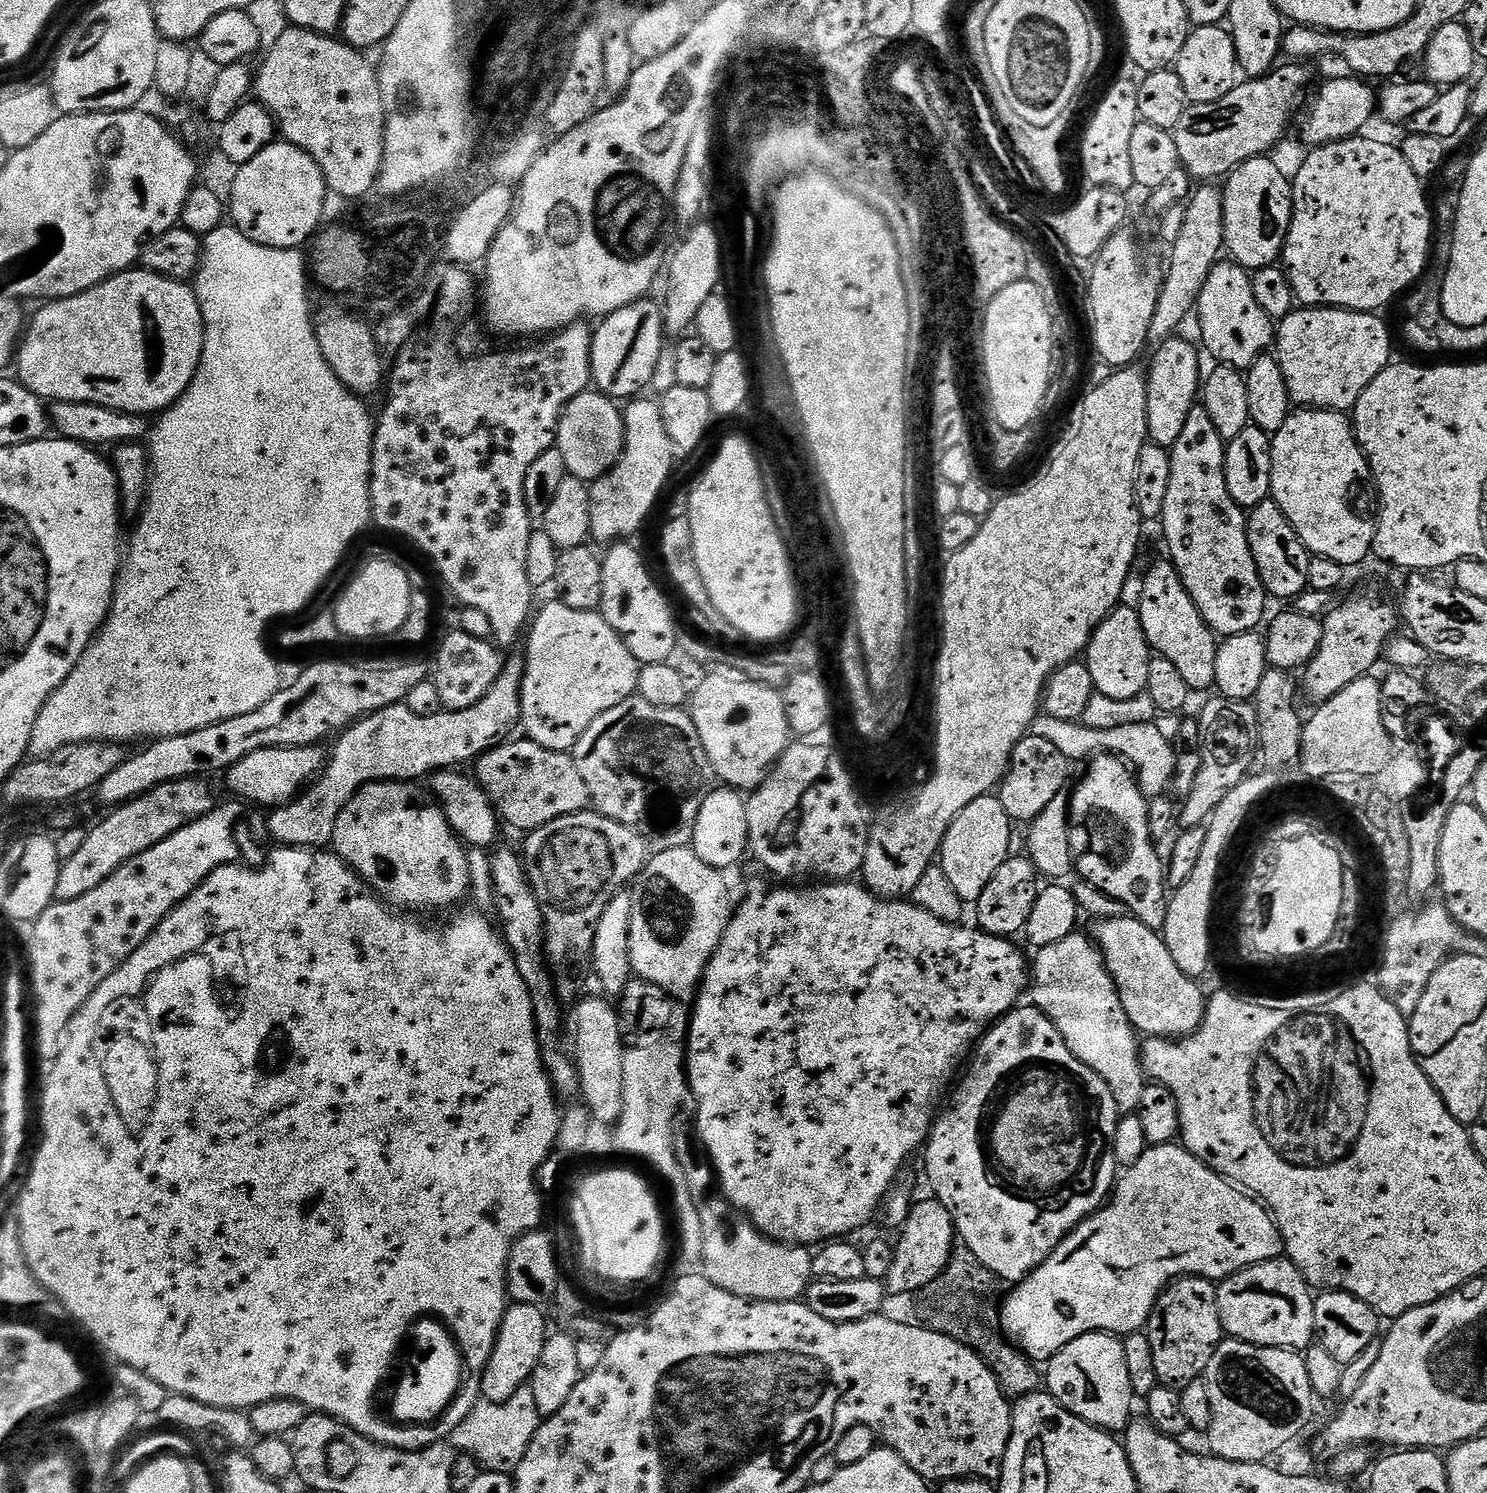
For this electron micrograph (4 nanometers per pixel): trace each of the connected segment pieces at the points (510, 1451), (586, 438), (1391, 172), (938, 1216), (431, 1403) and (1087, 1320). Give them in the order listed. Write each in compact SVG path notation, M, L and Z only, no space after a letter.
M525 1386L517 1390L506 1402L490 1402L481 1399L470 1414L452 1431L450 1443L461 1453L471 1453L485 1469L511 1473L522 1462L542 1417L538 1402L534 1402L534 1390Z
M595 390L578 394L564 408L556 431L556 447L562 458L566 458L570 476L585 482L603 478L624 452L624 418L617 401Z
M1357 134L1347 140L1336 140L1333 144L1313 147L1309 151L1312 153L1301 162L1300 169L1297 170L1292 180L1294 210L1292 211L1292 225L1284 243L1282 264L1288 274L1292 295L1301 305L1348 308L1351 312L1376 312L1386 307L1399 292L1407 293L1421 279L1419 276L1423 274L1424 267L1428 264L1428 247L1432 244L1434 216L1430 211L1430 200L1424 197L1425 185L1414 174L1414 170L1410 170L1406 158L1402 158L1399 147L1395 143L1387 144L1384 140L1367 140L1366 137L1367 135Z
M935 1198L917 1199L913 1203L904 1227L899 1229L900 1241L895 1241L894 1266L890 1266L890 1274L886 1281L889 1293L904 1296L907 1292L923 1293L946 1270L952 1253L958 1244L956 1224L952 1221L950 1210L942 1206Z
M437 1319L418 1320L413 1325L411 1340L413 1355L394 1396L393 1419L402 1424L429 1424L447 1411L459 1391L462 1383L462 1357L451 1331Z
M1179 1143L1150 1146L1142 1154L1142 1158L1138 1158L1138 1162L1134 1162L1134 1166L1123 1169L1107 1203L1101 1206L1097 1212L1093 1212L1091 1216L1087 1216L1075 1230L1068 1233L1064 1237L1064 1241L1050 1254L1050 1258L1046 1258L1046 1262L1042 1262L1042 1266L1035 1268L1028 1277L1013 1287L1016 1289L1005 1298L1004 1305L998 1308L998 1324L1000 1320L999 1327L1002 1329L1003 1335L1011 1340L1029 1360L1047 1362L1052 1359L1054 1354L1058 1354L1058 1350L1062 1350L1062 1346L1074 1342L1074 1338L1078 1338L1082 1334L1110 1332L1123 1338L1139 1333L1147 1325L1150 1314L1156 1305L1156 1299L1163 1294L1164 1289L1172 1281L1179 1280L1182 1276L1200 1276L1203 1280L1219 1282L1225 1280L1227 1276L1242 1271L1243 1268L1277 1259L1283 1252L1284 1240L1280 1237L1280 1229L1277 1228L1276 1221L1272 1219L1271 1212L1257 1197L1225 1180L1213 1168L1207 1168L1201 1160L1190 1155L1187 1148Z

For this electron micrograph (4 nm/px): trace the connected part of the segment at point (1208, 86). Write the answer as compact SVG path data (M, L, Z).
M1218 24L1193 27L1186 38L1186 46L1182 46L1178 54L1174 70L1178 78L1182 78L1182 87L1186 89L1189 104L1218 102L1218 98L1226 98L1226 94L1230 94L1230 90L1234 90L1242 80L1231 31Z

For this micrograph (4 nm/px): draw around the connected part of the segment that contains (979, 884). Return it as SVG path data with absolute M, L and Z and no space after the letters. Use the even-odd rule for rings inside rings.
M992 794L970 802L970 806L954 818L940 844L938 867L946 874L950 886L954 886L954 894L958 894L960 900L974 902L979 898L998 866L1008 860L1013 851L1012 828L1014 821L1006 814L999 798Z

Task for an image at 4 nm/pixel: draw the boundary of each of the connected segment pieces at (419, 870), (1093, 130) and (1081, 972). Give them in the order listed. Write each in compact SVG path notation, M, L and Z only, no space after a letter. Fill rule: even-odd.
M402 780L363 784L338 814L332 835L331 847L336 855L343 858L381 900L402 910L452 906L467 894L472 884L472 868L468 865L465 845L451 828L443 808L420 786L419 783Z
M1135 79L1114 81L1112 89L1101 98L1100 105L1080 140L1080 164L1084 167L1084 176L1089 180L1089 185L1127 193L1128 187L1136 184L1130 159L1130 138L1134 134L1134 126L1141 123L1136 86Z
M1076 930L1035 953L1036 960L1034 956L1030 964L1031 1003L1054 1022L1074 1058L1086 1062L1110 1086L1117 1112L1136 1114L1140 1111L1146 1083L1144 1063L1140 1060L1141 1041L1122 1006L1120 991L1108 973L1104 955L1091 935L1083 936L1080 932Z

